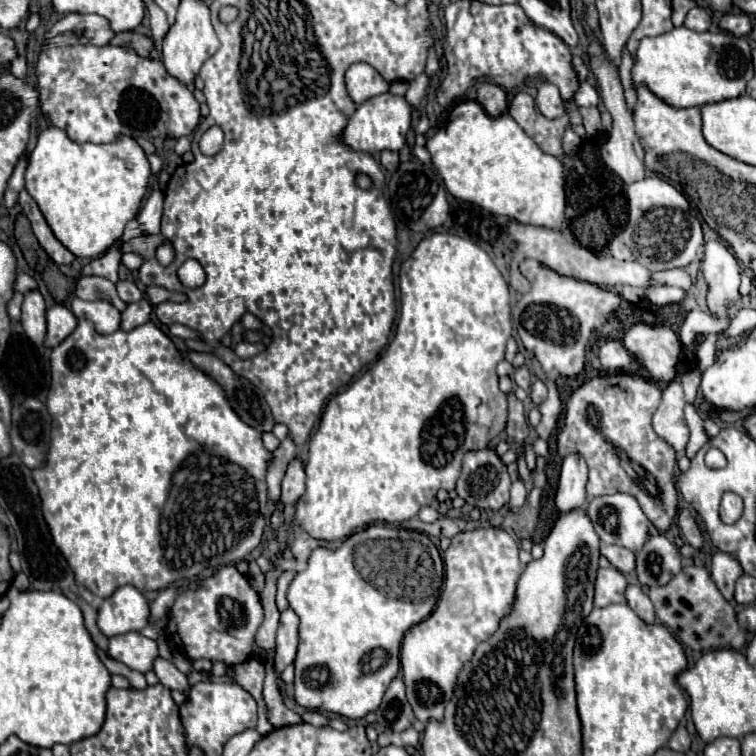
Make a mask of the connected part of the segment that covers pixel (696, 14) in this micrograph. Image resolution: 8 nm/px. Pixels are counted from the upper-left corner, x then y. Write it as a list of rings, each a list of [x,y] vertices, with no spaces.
[[[692,8],[688,14],[686,14],[686,22],[684,22],[686,28],[690,30],[698,30],[698,32],[704,32],[712,26],[712,20],[708,16],[708,12],[704,8]]]

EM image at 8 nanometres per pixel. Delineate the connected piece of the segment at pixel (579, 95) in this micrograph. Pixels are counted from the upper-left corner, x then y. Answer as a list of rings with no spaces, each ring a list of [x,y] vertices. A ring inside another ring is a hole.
[[[582,82],[580,90],[574,96],[574,100],[576,100],[578,106],[592,106],[592,104],[598,104],[598,92],[588,82]]]

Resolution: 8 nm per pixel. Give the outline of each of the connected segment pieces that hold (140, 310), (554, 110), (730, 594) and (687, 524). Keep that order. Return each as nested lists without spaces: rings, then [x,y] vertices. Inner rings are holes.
[[[142,298],[136,304],[128,304],[126,310],[120,314],[120,328],[124,332],[130,332],[130,330],[146,324],[150,320],[150,314],[152,314],[152,306],[146,298]]]
[[[540,82],[538,84],[536,104],[538,104],[540,112],[546,118],[560,118],[560,116],[564,116],[564,100],[560,98],[558,88],[554,84],[550,84],[550,82]]]
[[[726,552],[714,554],[710,576],[728,602],[734,598],[734,584],[740,574],[742,574],[742,568],[738,566],[738,562],[730,554],[726,554]]]
[[[688,508],[678,510],[678,526],[680,526],[682,536],[688,540],[690,546],[700,548],[704,544],[700,528],[698,528],[698,524],[696,524],[696,520],[694,520],[694,516],[692,516],[692,512]]]

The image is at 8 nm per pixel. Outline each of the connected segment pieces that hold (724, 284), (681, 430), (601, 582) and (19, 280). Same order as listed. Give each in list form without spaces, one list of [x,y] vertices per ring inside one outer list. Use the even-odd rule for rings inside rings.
[[[710,240],[704,244],[702,272],[708,282],[708,308],[722,318],[726,316],[726,306],[740,296],[740,264],[726,242]]]
[[[672,380],[664,392],[662,402],[654,414],[652,426],[660,438],[670,442],[674,450],[682,450],[688,442],[688,424],[684,420],[684,392],[678,380]]]
[[[600,568],[598,578],[596,578],[596,596],[594,596],[594,606],[610,606],[618,602],[626,602],[626,576],[620,570],[610,568]]]
[[[18,274],[18,276],[16,276],[14,290],[18,290],[18,292],[26,294],[26,292],[30,292],[30,290],[34,290],[34,288],[36,288],[36,282],[34,282],[28,274]]]

